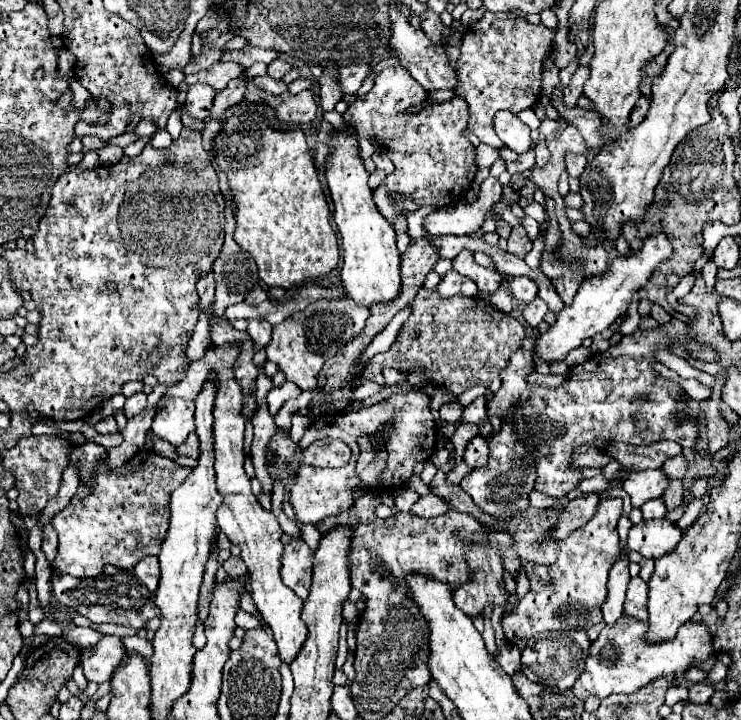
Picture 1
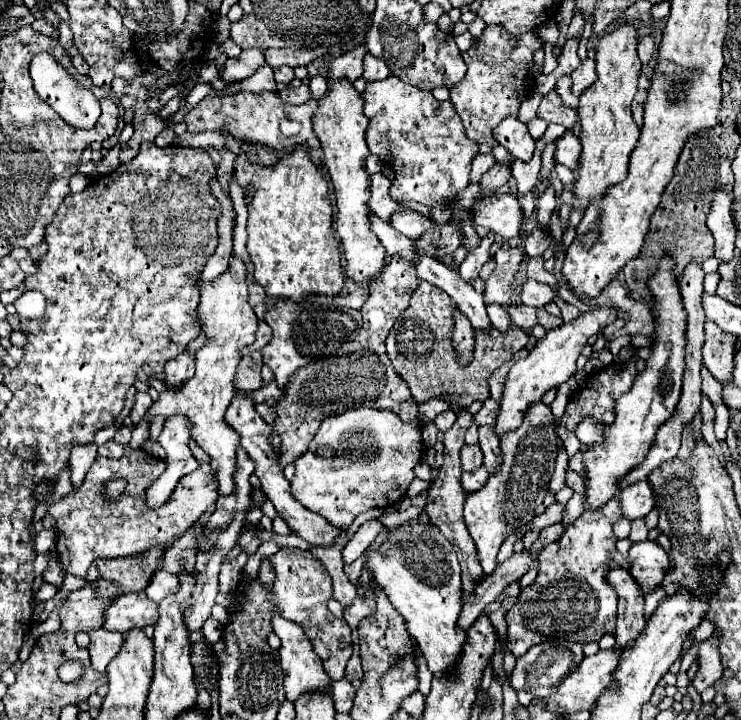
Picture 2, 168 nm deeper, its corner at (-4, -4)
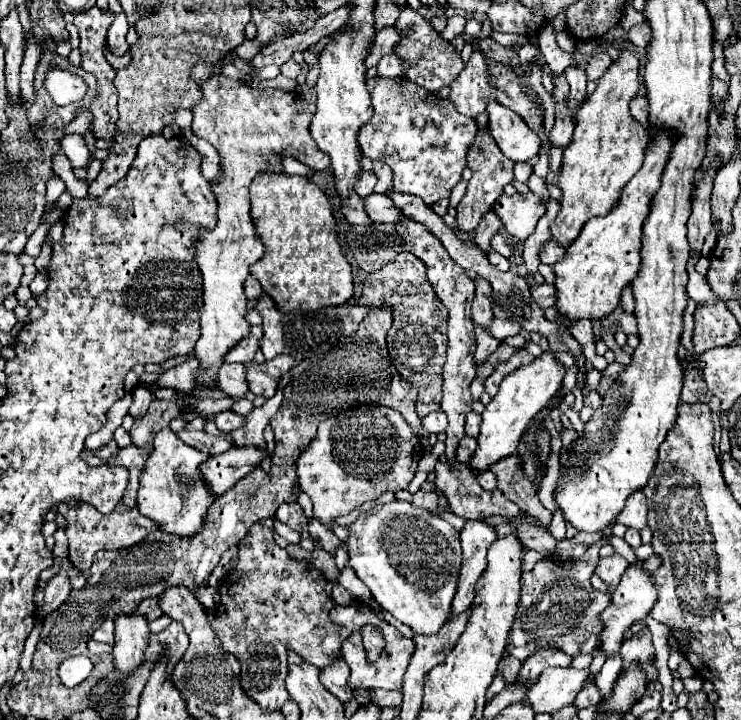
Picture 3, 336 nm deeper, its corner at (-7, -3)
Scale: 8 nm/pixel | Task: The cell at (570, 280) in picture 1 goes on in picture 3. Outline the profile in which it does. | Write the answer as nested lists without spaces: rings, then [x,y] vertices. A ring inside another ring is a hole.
[[[578,321],[572,325],[570,331],[572,331],[572,337],[580,343],[586,361],[590,361],[594,365],[594,369],[602,371],[608,363],[606,363],[604,356],[600,356],[594,351],[596,343],[594,343],[594,333],[592,333],[592,323],[590,321]]]

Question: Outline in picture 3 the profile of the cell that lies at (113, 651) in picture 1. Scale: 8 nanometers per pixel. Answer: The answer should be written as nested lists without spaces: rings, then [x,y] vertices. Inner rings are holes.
[[[112,619],[104,621],[104,623],[94,631],[92,639],[94,639],[94,641],[102,641],[102,643],[112,645],[112,641],[114,641],[114,621],[112,621]]]

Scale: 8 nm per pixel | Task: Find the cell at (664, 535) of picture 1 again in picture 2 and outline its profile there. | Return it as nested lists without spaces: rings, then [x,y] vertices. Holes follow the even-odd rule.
[[[655,540],[633,542],[629,550],[629,564],[633,578],[647,592],[649,588],[663,582],[667,570],[671,568],[671,558],[665,548],[661,548]]]

